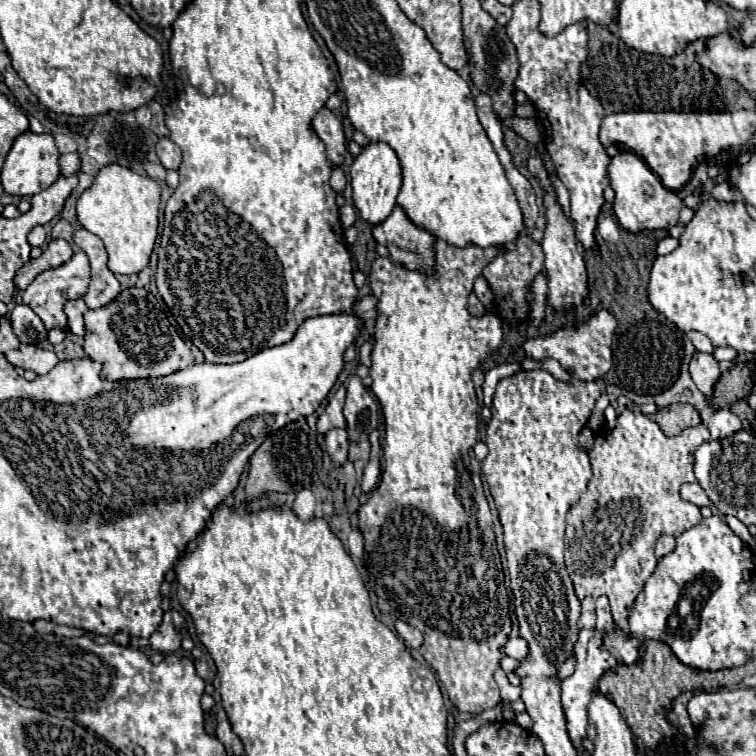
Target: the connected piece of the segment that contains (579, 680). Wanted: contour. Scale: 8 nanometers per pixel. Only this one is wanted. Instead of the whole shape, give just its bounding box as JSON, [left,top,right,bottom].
[561,628,617,750]

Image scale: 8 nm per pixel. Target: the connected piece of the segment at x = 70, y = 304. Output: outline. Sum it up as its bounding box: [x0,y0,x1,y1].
[65,298,87,336]

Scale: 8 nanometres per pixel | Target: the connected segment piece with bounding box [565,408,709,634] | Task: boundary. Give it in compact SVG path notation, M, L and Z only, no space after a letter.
M623 410L617 416L617 424L607 434L601 434L595 438L595 446L589 450L591 466L593 466L593 478L587 486L587 492L581 496L581 500L569 510L567 514L567 534L565 534L565 564L567 572L573 580L575 592L579 598L585 596L609 596L611 602L611 614L615 626L627 634L627 616L629 608L635 596L639 594L643 582L651 576L657 558L653 554L655 540L659 534L675 534L679 536L687 528L699 524L701 512L695 504L685 504L679 498L679 486L685 482L695 482L693 476L693 464L689 460L691 452L709 440L709 430L705 424L691 426L683 430L679 436L665 436L657 424L633 410Z

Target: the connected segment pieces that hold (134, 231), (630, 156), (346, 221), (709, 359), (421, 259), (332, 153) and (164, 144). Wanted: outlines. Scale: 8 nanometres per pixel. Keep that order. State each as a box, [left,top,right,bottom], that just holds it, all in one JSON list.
[[77,166,161,274],[607,152,683,232],[339,204,356,229],[689,352,721,396],[371,206,435,274],[311,108,347,166],[157,138,181,170]]

